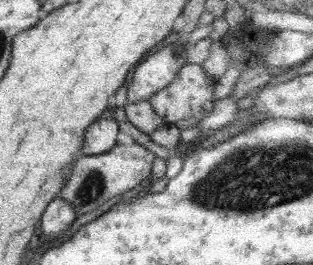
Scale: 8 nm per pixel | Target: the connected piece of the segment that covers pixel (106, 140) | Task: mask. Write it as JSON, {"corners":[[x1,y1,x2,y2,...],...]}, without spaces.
{"corners":[[95,119,84,131,84,139,78,155,99,155,110,151,116,145,119,132,115,119]]}

